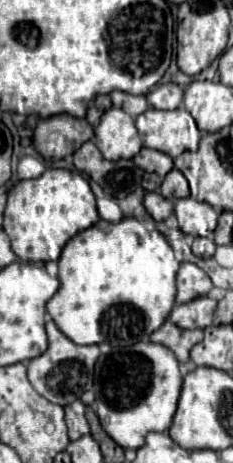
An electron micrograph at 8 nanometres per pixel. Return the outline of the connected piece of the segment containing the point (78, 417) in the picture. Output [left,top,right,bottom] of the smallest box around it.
[65,399,89,439]

